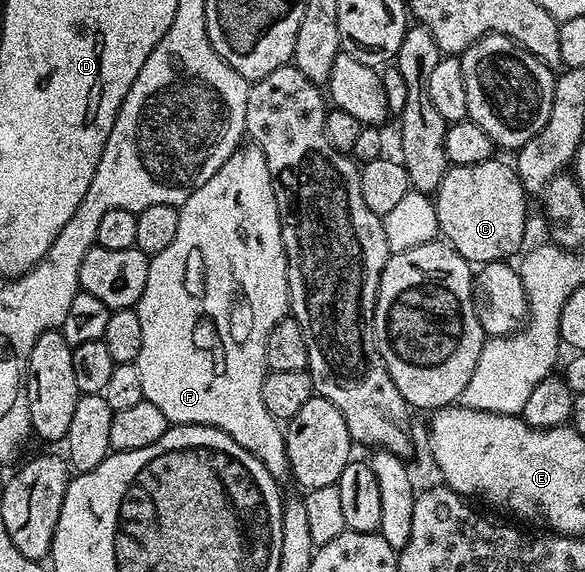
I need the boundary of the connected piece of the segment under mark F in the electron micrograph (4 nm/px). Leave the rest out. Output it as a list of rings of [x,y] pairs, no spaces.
[[[256,146],[245,147],[238,147],[237,151],[231,154],[231,158],[227,158],[227,162],[223,162],[223,166],[219,170],[215,170],[215,174],[211,178],[207,178],[207,182],[203,182],[203,186],[196,188],[191,194],[191,198],[187,198],[185,204],[180,205],[179,230],[175,230],[175,242],[171,242],[171,246],[167,246],[167,250],[163,250],[150,259],[147,286],[135,305],[135,310],[139,314],[139,326],[143,326],[143,346],[139,350],[135,363],[139,370],[139,379],[143,381],[145,399],[151,401],[155,406],[159,406],[159,410],[163,410],[163,414],[170,422],[174,425],[203,424],[203,418],[205,418],[205,424],[207,424],[207,418],[215,418],[212,427],[220,428],[228,439],[234,440],[239,446],[246,448],[252,456],[257,456],[263,462],[263,466],[267,466],[267,470],[272,476],[284,478],[284,476],[290,475],[289,459],[285,453],[285,434],[279,421],[271,415],[267,406],[263,406],[263,382],[267,375],[265,351],[271,330],[280,322],[280,319],[273,318],[271,302],[263,300],[263,296],[257,296],[257,290],[245,290],[243,282],[255,280],[255,278],[251,278],[251,272],[247,268],[235,266],[237,264],[237,240],[245,240],[247,232],[249,232],[249,236],[251,236],[251,232],[261,232],[261,236],[267,236],[267,234],[273,236],[273,216],[279,207],[278,189],[275,187],[275,177],[267,166],[267,158],[263,154],[263,150]]]

